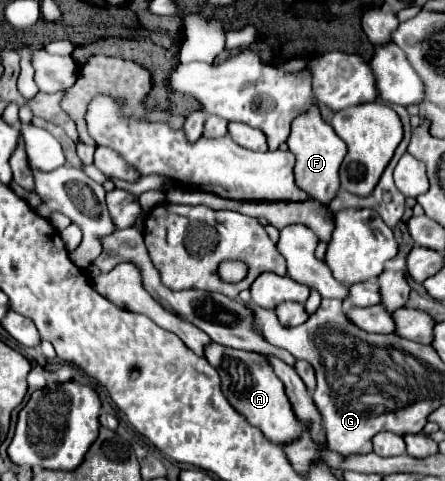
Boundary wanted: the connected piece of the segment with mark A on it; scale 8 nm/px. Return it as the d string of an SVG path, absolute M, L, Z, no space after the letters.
M210 343L204 351L206 351L204 357L208 359L208 363L218 369L218 375L222 381L222 393L226 395L230 405L238 413L242 413L242 417L246 417L246 421L252 427L258 427L270 443L284 447L296 441L298 437L302 437L304 433L308 433L308 423L296 417L286 397L282 381L274 375L272 367L264 357L260 357L260 353L240 351L218 343Z

